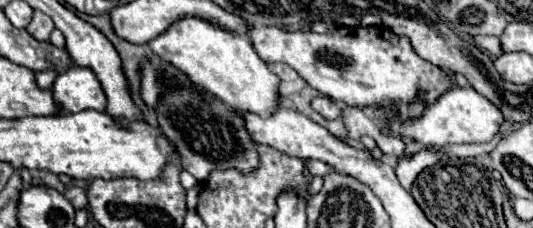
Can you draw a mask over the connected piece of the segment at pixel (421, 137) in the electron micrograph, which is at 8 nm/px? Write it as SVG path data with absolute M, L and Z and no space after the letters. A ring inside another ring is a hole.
M454 87L448 93L444 93L434 105L426 107L426 111L420 119L392 121L390 127L392 127L392 131L396 131L404 137L416 139L430 147L440 147L440 145L448 145L448 143L488 143L498 133L498 129L504 121L506 121L506 117L502 115L502 111L494 103L490 103L484 95L476 93L472 87L468 87L468 89Z

